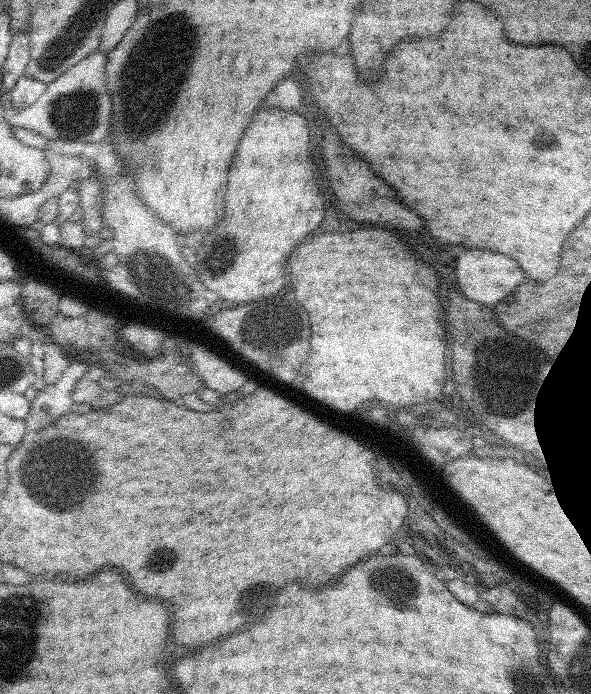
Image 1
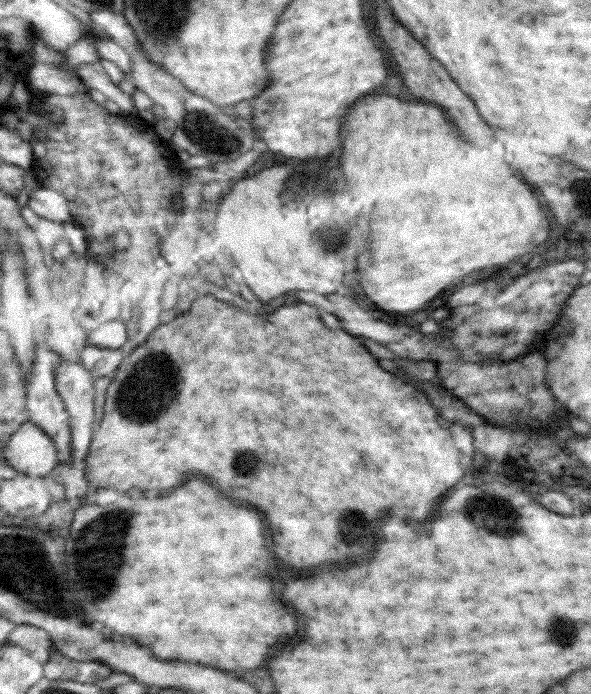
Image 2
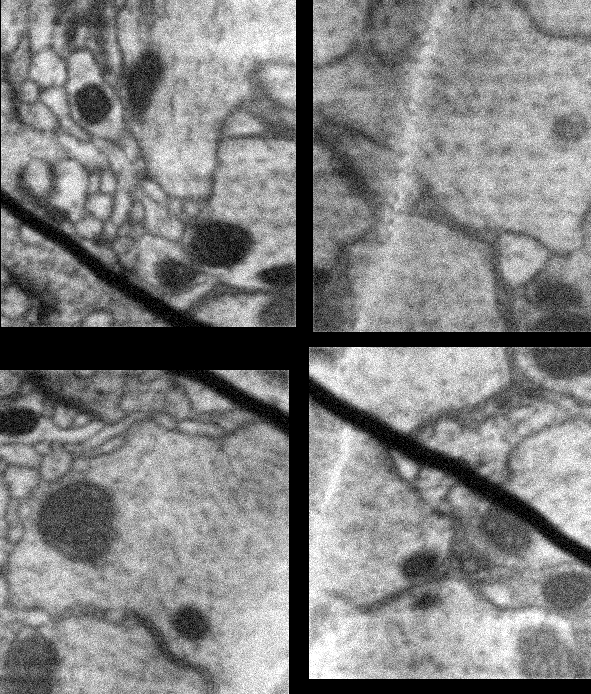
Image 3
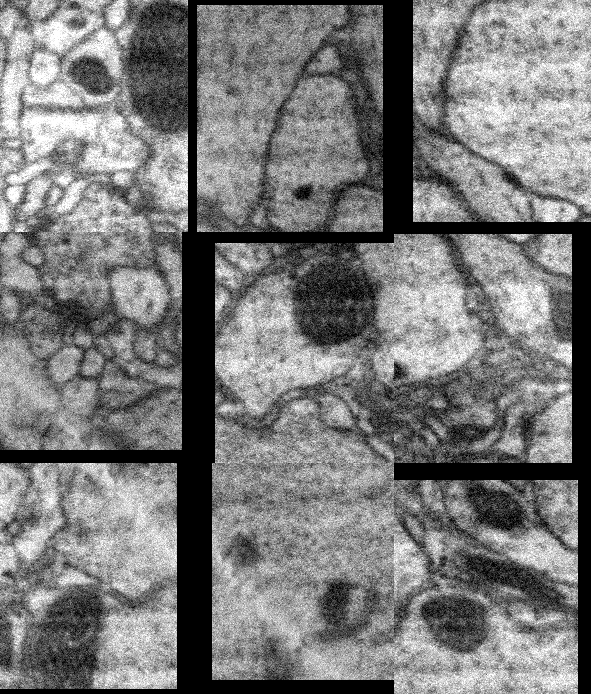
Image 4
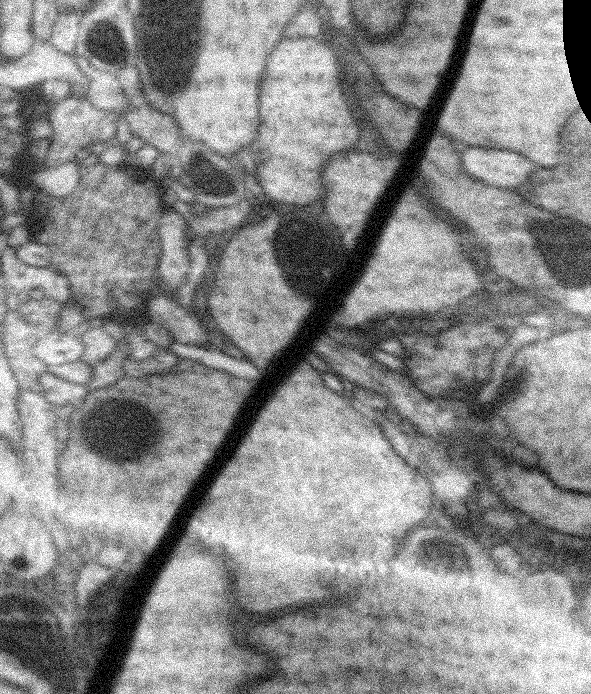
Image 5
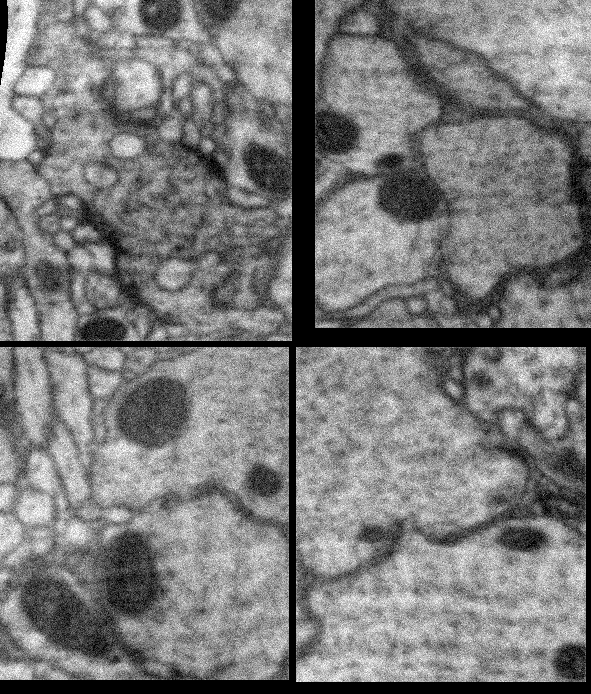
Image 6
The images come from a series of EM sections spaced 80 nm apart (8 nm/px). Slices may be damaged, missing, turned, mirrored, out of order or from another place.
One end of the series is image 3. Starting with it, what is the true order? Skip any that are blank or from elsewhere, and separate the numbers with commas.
3, 6, 1, 2, 5, 4

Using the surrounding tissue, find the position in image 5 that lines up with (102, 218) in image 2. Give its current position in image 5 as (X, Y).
(85, 269)

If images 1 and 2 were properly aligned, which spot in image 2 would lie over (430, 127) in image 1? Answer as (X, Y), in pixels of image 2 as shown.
(461, 6)

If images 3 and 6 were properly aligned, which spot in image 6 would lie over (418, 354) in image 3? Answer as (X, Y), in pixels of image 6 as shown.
(495, 214)

